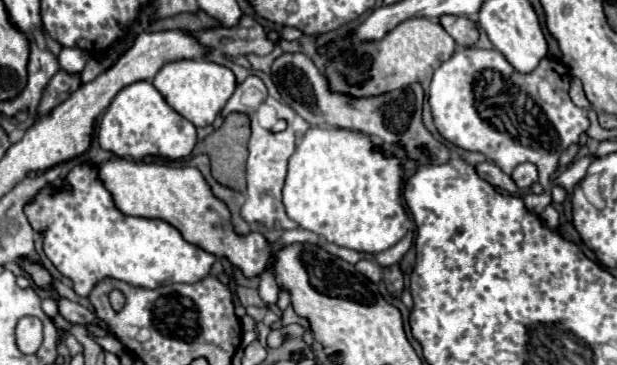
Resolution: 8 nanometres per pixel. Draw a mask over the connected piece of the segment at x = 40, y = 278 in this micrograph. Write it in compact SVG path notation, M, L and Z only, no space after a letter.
M23 262L23 268L31 274L31 278L33 278L33 282L37 284L37 286L49 286L51 284L51 274L45 270L45 268L41 268L39 264L33 264L33 262Z

